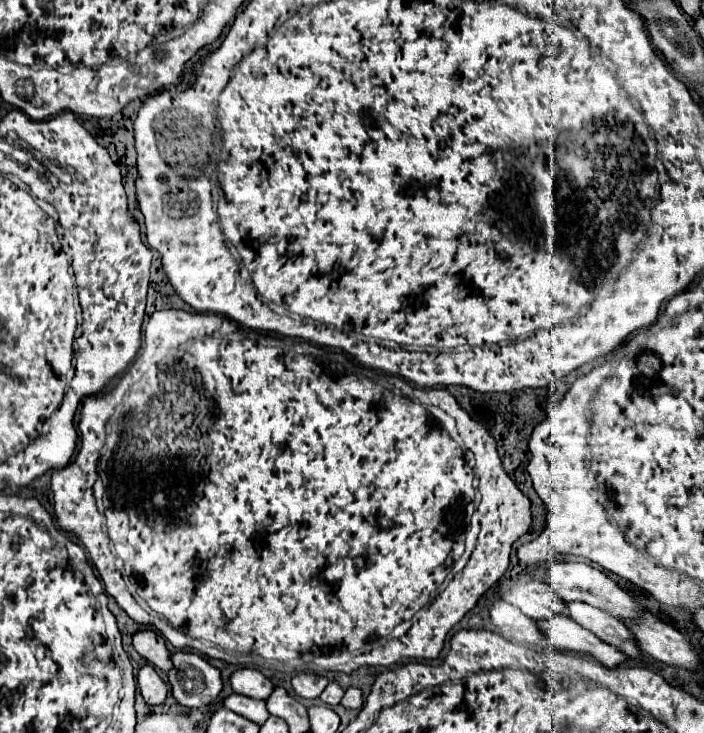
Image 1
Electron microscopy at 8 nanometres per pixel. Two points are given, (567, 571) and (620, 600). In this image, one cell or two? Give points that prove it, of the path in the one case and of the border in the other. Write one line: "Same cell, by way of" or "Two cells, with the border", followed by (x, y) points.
Same cell, by way of (595, 586)

